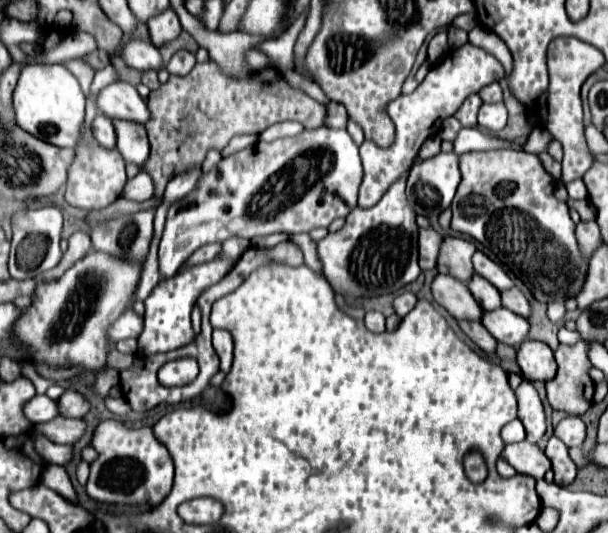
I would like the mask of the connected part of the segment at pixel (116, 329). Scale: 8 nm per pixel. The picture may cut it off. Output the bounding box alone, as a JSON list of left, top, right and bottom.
[108,309,144,343]

